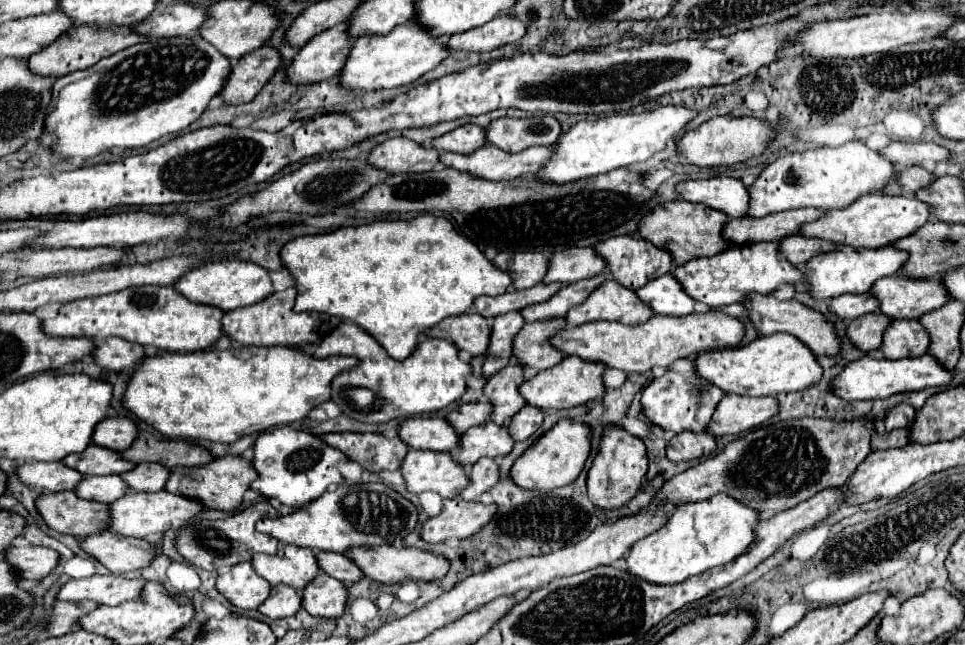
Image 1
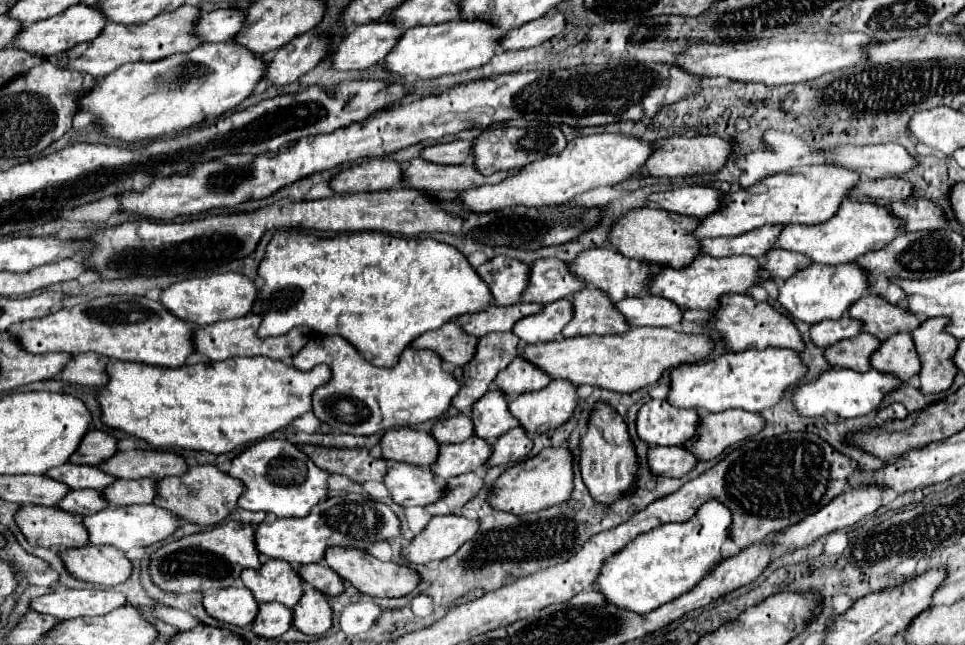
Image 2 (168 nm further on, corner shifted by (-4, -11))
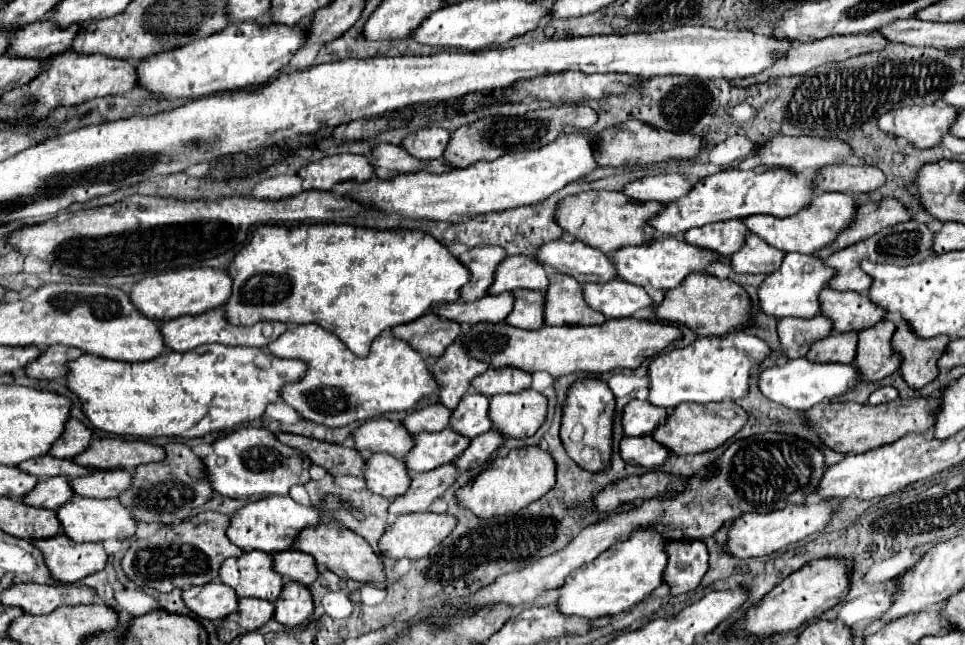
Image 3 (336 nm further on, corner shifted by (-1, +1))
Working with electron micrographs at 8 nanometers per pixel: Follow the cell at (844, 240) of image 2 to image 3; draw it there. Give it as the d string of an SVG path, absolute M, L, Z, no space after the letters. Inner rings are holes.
M818 194L814 196L814 200L810 202L810 206L802 208L798 214L794 216L786 216L786 218L776 218L776 216L748 216L746 220L742 220L746 224L746 228L760 236L766 244L782 250L782 252L800 252L800 254L814 254L816 250L832 244L832 240L836 240L838 232L842 232L850 222L852 216L856 212L854 206L854 198L846 196L846 194Z

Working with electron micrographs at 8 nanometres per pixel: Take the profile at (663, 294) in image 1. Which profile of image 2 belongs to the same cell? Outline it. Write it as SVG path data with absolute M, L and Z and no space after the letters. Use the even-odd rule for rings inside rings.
M653 294L627 298L615 306L619 312L623 312L631 326L675 326L683 318L683 312L677 308L677 304L671 304L671 300Z

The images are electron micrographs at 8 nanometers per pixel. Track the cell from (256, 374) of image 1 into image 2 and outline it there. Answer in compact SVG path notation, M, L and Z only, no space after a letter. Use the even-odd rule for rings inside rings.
M251 356L229 358L223 362L191 364L179 368L163 368L141 362L113 360L109 366L111 380L99 392L99 404L103 410L103 424L119 428L131 436L147 440L161 450L205 450L211 454L225 454L249 442L267 438L269 434L287 428L295 418L313 410L315 388L331 380L331 368L327 364L315 366L311 372L301 372L295 366L285 366L279 360Z

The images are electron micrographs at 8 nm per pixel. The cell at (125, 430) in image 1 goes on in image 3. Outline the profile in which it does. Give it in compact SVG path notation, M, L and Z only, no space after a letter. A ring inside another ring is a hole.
M70 418L66 424L64 424L64 434L54 442L54 452L48 452L48 454L54 454L56 458L74 458L76 454L80 454L80 452L84 452L84 448L88 448L88 444L90 444L90 440L92 440L92 432L88 430L88 428L84 428L84 424L80 422L80 420L76 420L76 418Z

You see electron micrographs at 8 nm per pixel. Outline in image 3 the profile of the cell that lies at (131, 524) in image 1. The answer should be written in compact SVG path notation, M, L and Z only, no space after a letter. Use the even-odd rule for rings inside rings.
M76 496L74 502L62 504L56 510L56 516L60 520L62 532L72 538L74 542L104 542L108 538L116 540L128 540L136 532L136 522L132 520L132 514L120 506L118 498L112 500L96 500L96 498L80 498Z

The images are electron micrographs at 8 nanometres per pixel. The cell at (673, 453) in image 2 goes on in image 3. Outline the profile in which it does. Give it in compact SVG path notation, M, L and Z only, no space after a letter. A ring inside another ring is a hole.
M638 436L638 438L622 438L620 442L620 456L626 464L642 466L642 468L658 468L670 456L666 448L660 448L652 436Z

